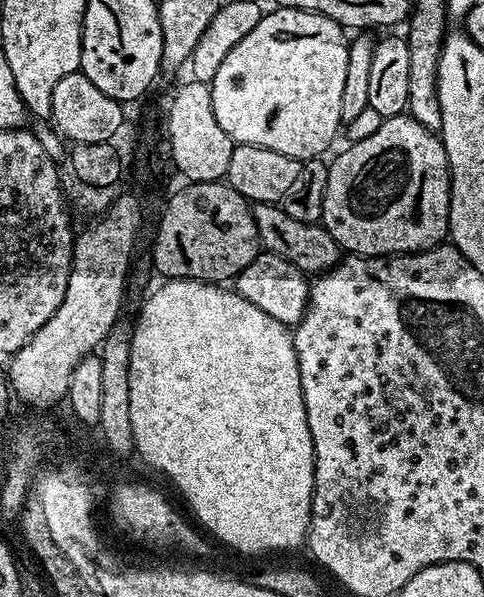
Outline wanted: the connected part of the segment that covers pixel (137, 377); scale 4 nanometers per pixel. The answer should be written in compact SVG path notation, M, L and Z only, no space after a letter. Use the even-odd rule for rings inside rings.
M196 280L194 282L163 282L163 285L148 298L143 304L143 309L139 312L139 321L134 321L131 334L131 358L129 364L129 415L133 421L133 438L135 439L134 451L139 452L139 456L151 468L156 468L159 472L164 472L173 483L179 487L181 495L187 499L189 507L195 511L195 516L220 540L223 544L228 544L231 548L236 548L239 552L279 552L282 548L295 548L298 544L304 543L307 534L307 523L311 521L311 495L315 489L315 451L313 450L313 438L309 434L309 422L305 414L305 398L301 394L301 370L297 366L297 350L295 349L295 338L292 329L288 325L277 322L277 318L269 318L265 310L257 310L253 302L247 302L241 298L230 287L219 282L208 282Z

